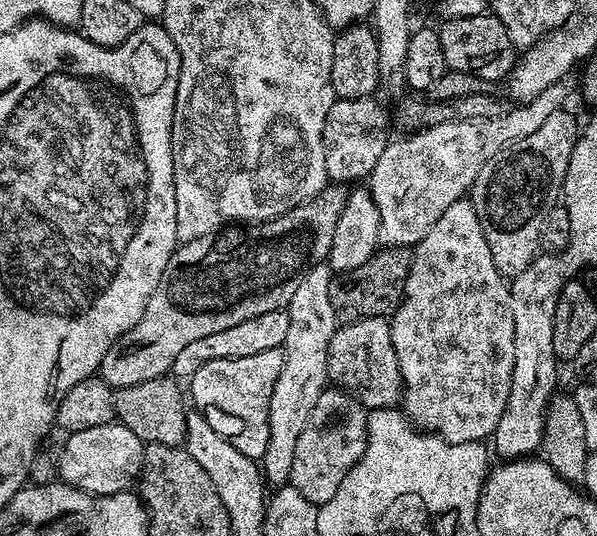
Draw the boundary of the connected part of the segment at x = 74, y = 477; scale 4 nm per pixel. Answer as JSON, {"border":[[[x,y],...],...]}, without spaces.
{"border":[[[119,423],[86,427],[86,431],[69,433],[63,439],[64,449],[59,450],[59,480],[63,484],[73,485],[75,489],[90,493],[93,497],[126,493],[133,488],[140,476],[146,442],[138,439],[130,427]]]}

